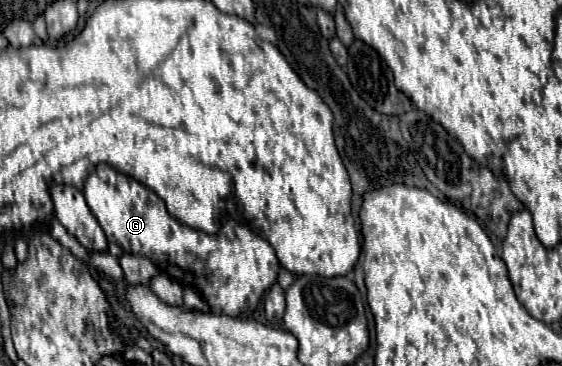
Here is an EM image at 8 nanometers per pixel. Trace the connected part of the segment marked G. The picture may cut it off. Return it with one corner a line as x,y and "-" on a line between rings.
99,163
95,171
89,173
83,185
83,195
93,217
99,221
103,233
107,235
109,243
119,245
125,253
143,255
151,259
163,275
169,275
173,281
197,289
209,301
213,313
245,315
247,311
257,307
263,293
277,281
277,273
281,265
277,261
273,247
265,239
255,235
245,223
227,219
227,215
223,215
223,227
219,227
219,233
215,235
207,235
203,231
191,229
167,213
165,203
155,195
155,191
143,187
143,183
139,183
137,179
131,179
121,171
115,171
115,167
107,163

